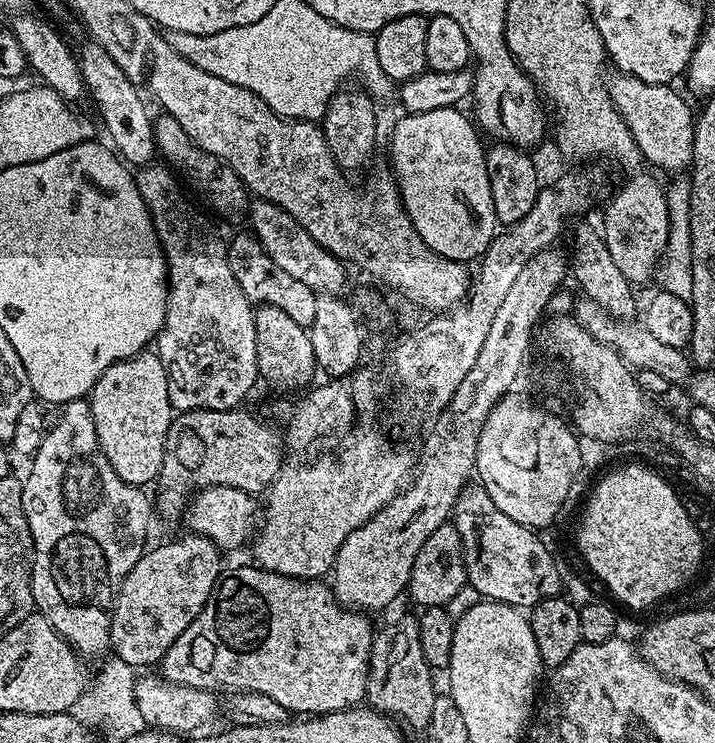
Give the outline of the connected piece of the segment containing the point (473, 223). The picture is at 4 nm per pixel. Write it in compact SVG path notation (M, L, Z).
M455 107L403 115L392 132L390 158L400 199L419 237L440 256L468 264L483 256L489 248L498 231L498 221L494 214L489 175L486 173L485 145L480 142L482 138L475 123L460 111Z

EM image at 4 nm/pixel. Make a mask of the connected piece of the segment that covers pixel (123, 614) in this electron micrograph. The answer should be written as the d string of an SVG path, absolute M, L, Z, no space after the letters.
M187 534L181 540L172 540L169 544L160 544L157 548L149 547L142 558L126 574L122 586L116 595L116 604L112 608L112 646L114 656L123 662L128 662L135 670L144 670L147 664L159 665L164 659L166 650L174 646L174 642L186 630L194 618L206 606L210 594L216 588L216 581L222 575L220 559L222 553L210 542L210 538L199 534Z

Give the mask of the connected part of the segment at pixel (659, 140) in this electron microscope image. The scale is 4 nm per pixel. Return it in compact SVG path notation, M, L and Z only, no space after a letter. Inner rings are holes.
M616 74L613 77L608 80L608 93L618 110L618 114L624 119L626 126L630 126L630 134L634 138L637 148L640 150L641 157L645 161L648 159L653 164L653 166L651 165L653 169L661 168L664 172L676 172L672 174L683 173L680 172L683 168L684 171L691 169L696 130L694 108L692 112L691 106L675 92L675 87L666 84L642 82L642 78L638 78L637 76Z

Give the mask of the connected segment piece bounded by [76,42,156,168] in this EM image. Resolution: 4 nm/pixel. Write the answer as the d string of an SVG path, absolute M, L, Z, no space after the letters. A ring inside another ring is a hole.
M87 42L77 51L79 70L82 74L87 95L92 96L98 108L98 114L106 128L111 147L127 165L136 168L145 167L153 161L156 154L153 119L142 100L143 95L137 85L132 84L114 60L95 42Z

